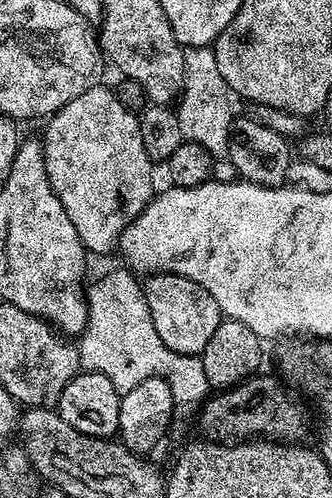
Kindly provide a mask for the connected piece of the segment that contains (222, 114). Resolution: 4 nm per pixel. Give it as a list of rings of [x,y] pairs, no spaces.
[[[190,46],[184,49],[184,80],[176,112],[184,141],[207,148],[214,158],[228,155],[232,131],[235,124],[231,112],[231,91],[220,73],[212,47]]]

